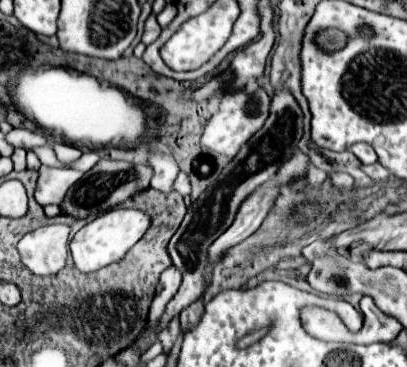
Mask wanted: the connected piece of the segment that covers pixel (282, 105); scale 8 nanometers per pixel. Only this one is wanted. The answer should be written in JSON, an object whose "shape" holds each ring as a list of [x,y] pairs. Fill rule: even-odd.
{"shape":[[[281,88],[279,92],[273,94],[273,102],[271,102],[271,114],[265,122],[265,126],[261,128],[261,132],[257,132],[253,136],[253,140],[249,140],[239,154],[223,168],[221,176],[217,182],[213,182],[187,210],[183,224],[179,226],[177,234],[171,238],[169,242],[169,254],[173,258],[173,264],[181,270],[183,274],[183,282],[181,288],[177,290],[177,294],[167,302],[165,312],[161,316],[161,320],[157,322],[155,328],[147,330],[143,328],[143,332],[139,334],[139,338],[135,340],[137,346],[145,346],[151,348],[153,342],[157,340],[157,334],[169,324],[169,320],[173,316],[177,316],[183,308],[187,308],[189,304],[193,304],[197,298],[203,296],[205,284],[203,284],[203,272],[205,272],[205,264],[207,264],[207,248],[233,224],[237,208],[241,206],[241,202],[253,194],[263,182],[271,180],[277,170],[281,168],[281,164],[285,164],[285,160],[289,160],[293,156],[293,152],[297,150],[297,144],[303,136],[303,112],[297,104],[297,100],[293,98],[293,94],[287,88]]]}

